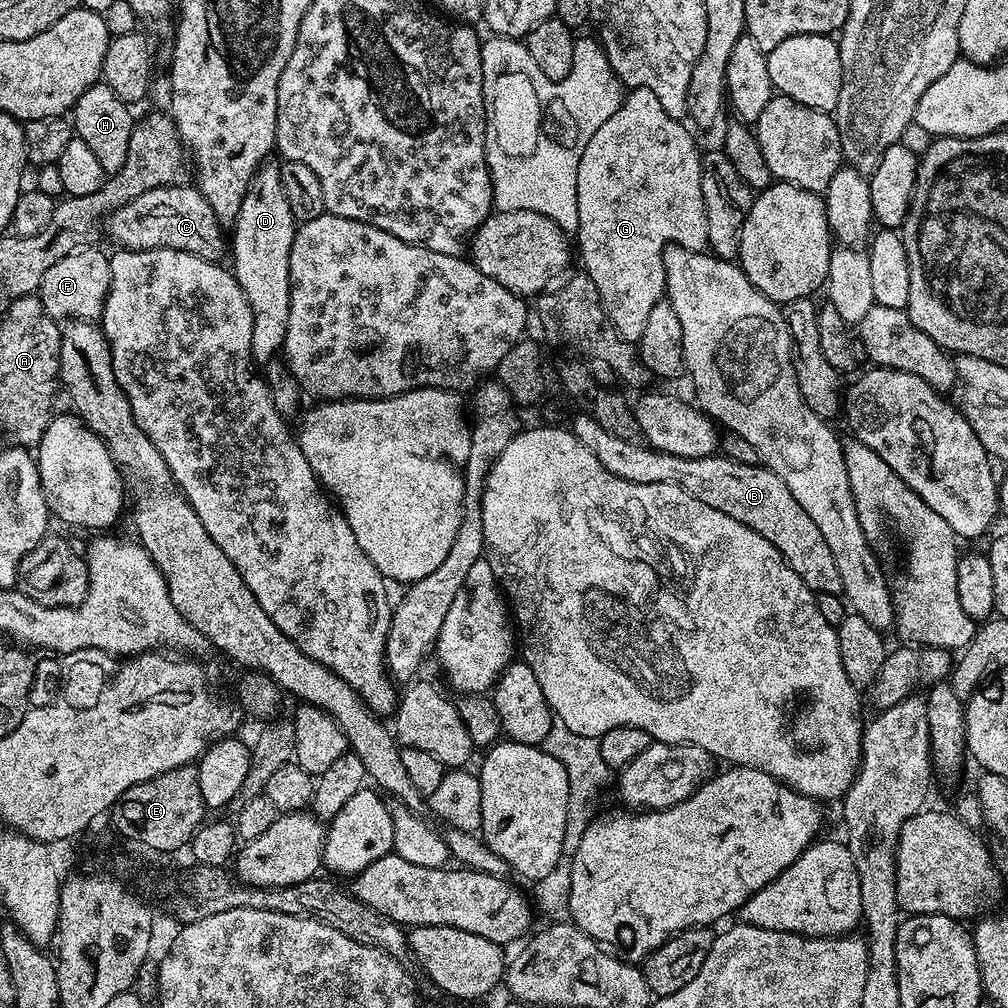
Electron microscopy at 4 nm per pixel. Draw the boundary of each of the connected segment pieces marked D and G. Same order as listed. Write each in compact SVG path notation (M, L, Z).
M272 162L265 163L254 174L250 186L246 190L246 198L242 198L242 206L238 206L236 223L230 228L230 260L231 271L236 277L238 286L242 286L242 294L246 294L246 302L250 302L250 314L254 320L253 333L250 334L252 358L257 365L263 366L273 359L284 347L286 338L286 322L290 322L290 246L294 246L294 234L298 222L290 210L290 202L286 202L286 190L282 190L282 178L279 167Z
M645 88L631 89L623 97L623 104L611 114L610 118L594 133L594 138L586 142L586 150L582 150L582 158L578 162L578 226L574 233L574 240L580 243L578 260L584 263L583 271L598 286L598 294L604 301L604 313L611 320L613 328L623 340L629 342L639 341L642 330L646 330L646 318L650 318L650 310L659 300L666 296L666 270L664 269L664 249L670 244L677 244L688 248L691 252L702 252L708 248L708 235L706 234L706 206L702 198L702 166L700 165L701 149L696 149L696 140L684 129L685 125L679 120L670 118L666 110L662 110L662 102L658 102L655 94Z

